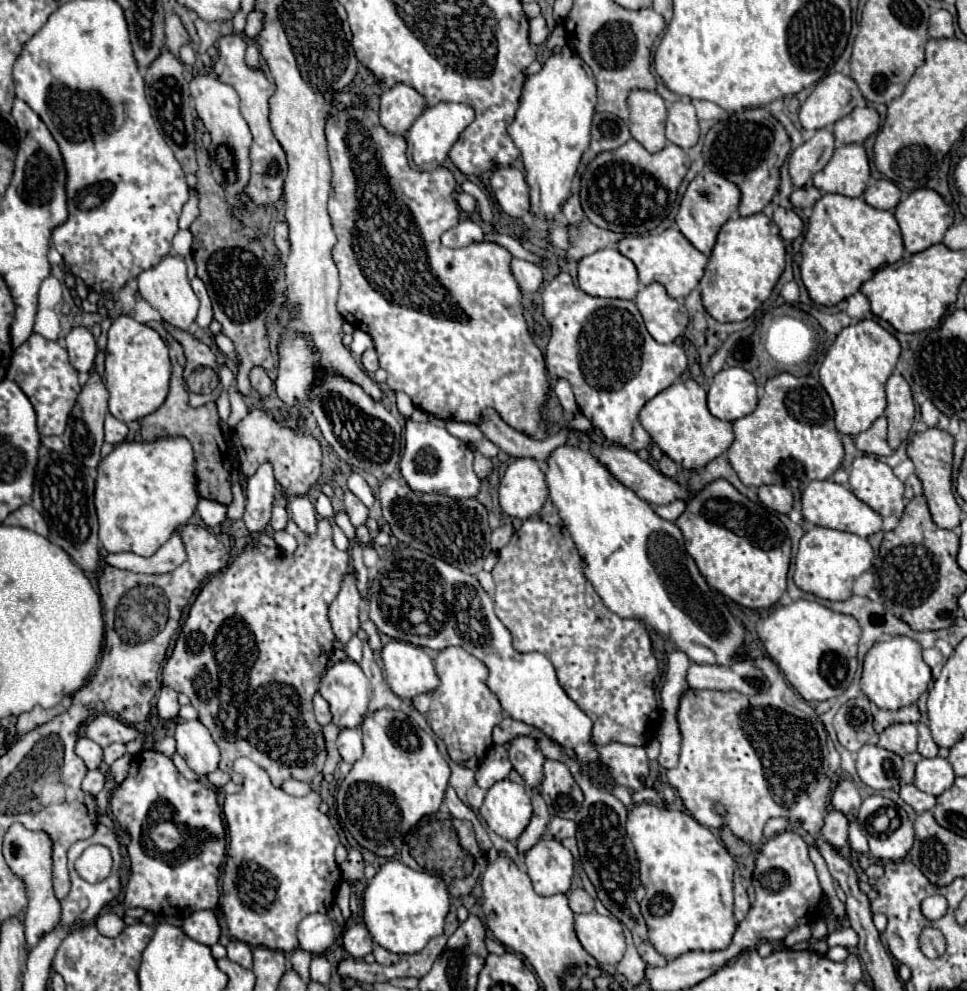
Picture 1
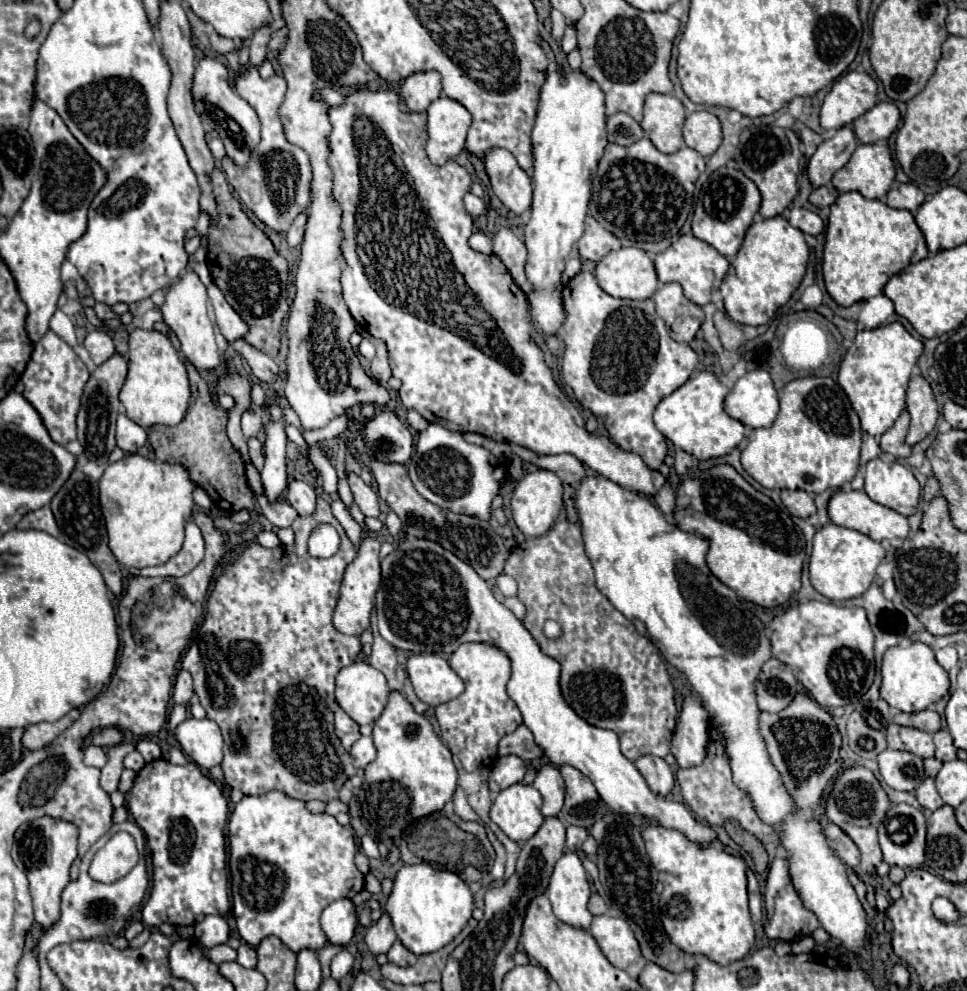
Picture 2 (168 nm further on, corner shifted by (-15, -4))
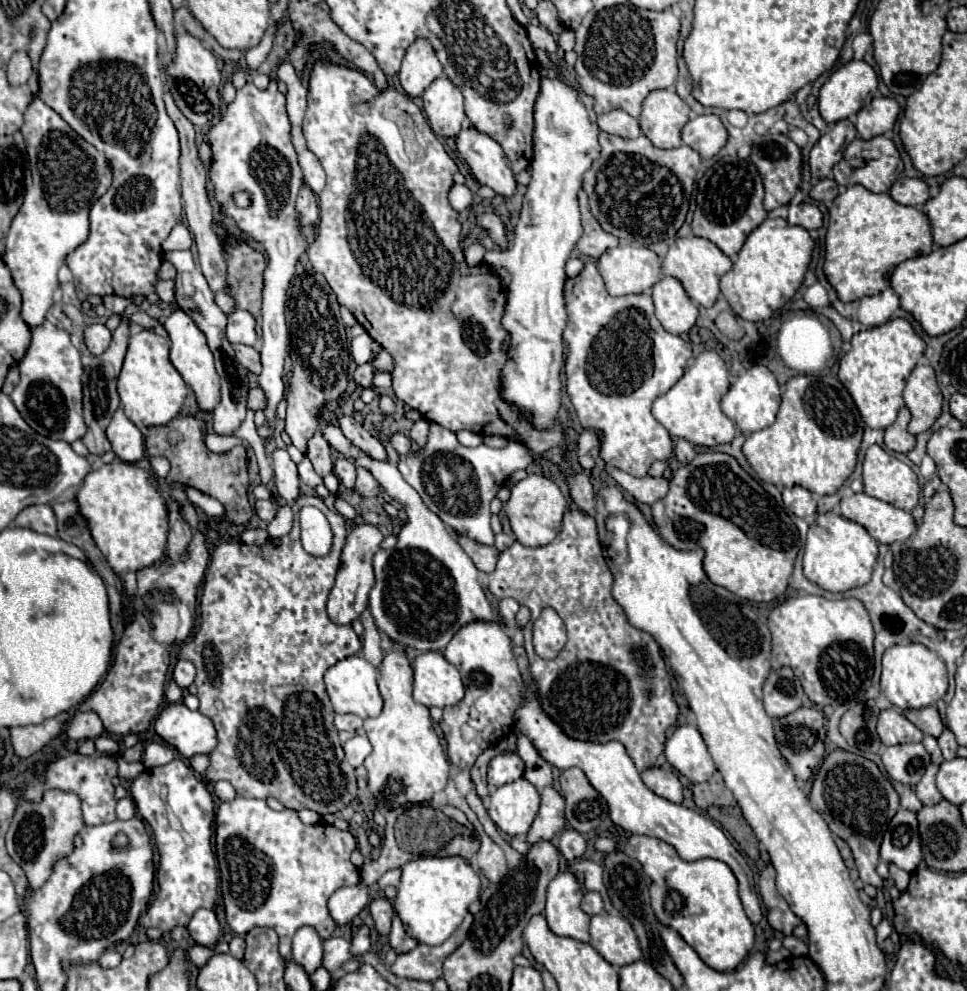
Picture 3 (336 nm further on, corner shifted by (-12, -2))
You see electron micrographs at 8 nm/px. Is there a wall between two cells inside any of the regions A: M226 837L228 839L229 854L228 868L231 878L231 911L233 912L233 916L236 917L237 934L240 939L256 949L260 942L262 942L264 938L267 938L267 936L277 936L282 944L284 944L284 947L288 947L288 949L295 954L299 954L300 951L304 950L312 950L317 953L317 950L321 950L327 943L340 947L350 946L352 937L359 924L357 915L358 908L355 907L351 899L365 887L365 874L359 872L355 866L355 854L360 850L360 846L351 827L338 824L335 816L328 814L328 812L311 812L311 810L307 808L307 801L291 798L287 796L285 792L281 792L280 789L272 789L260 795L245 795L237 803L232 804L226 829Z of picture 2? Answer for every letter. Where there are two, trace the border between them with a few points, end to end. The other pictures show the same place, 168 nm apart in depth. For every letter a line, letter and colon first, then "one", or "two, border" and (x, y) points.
A: two, border (350, 899), (336, 899), (321, 912), (319, 924), (327, 942)

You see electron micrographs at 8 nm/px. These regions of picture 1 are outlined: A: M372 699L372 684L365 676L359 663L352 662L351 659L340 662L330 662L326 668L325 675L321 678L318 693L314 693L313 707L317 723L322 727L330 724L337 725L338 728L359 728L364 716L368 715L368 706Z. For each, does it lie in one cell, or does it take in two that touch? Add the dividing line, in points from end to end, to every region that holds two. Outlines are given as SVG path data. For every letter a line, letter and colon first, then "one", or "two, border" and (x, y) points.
A: two, border (318, 693), (327, 702), (332, 721)

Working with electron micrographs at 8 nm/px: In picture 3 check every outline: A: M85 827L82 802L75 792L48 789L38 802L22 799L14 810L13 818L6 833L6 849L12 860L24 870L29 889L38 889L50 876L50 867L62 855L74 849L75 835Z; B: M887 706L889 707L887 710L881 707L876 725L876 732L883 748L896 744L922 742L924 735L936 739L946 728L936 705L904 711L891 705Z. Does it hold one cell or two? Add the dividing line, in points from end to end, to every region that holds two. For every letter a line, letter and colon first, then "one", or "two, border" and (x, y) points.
A: one
B: two, border (902, 711), (912, 723), (923, 735)

